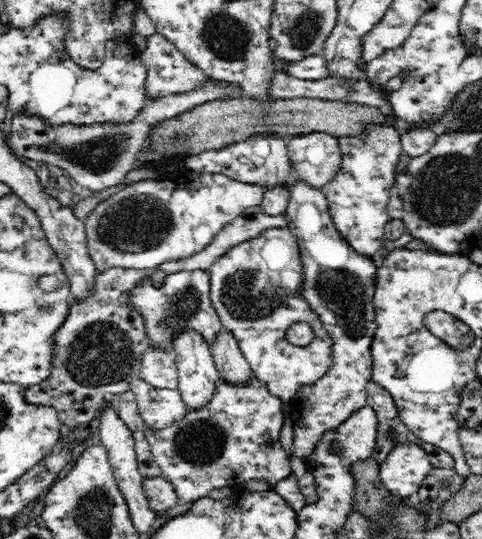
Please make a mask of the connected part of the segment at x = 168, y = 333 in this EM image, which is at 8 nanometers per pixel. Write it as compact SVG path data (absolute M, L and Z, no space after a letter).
M203 269L184 270L168 276L163 284L157 287L151 278L143 278L141 284L131 292L131 303L143 313L146 330L151 345L158 345L163 350L172 353L171 344L175 334L183 330L198 332L211 345L211 340L222 330L222 319L218 317L210 299L211 278L208 271Z

